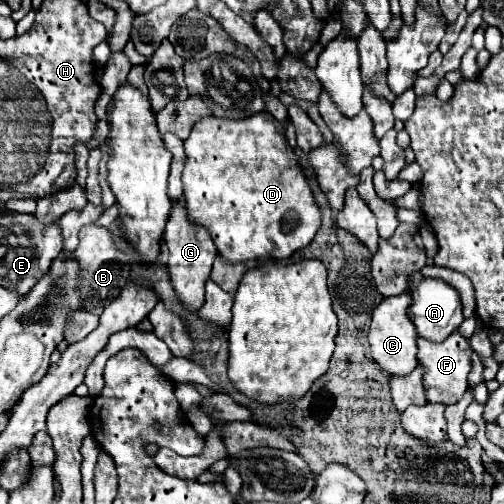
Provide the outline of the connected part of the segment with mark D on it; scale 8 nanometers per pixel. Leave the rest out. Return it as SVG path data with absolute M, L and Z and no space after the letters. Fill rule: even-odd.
M268 111L240 123L210 115L202 117L184 141L188 161L182 183L190 221L210 231L218 253L230 263L256 257L290 257L294 251L306 247L322 225L320 207L314 201L304 169L300 165L278 165L278 157L290 151L278 127ZM272 149L282 151L276 153ZM266 157L270 159L268 165L274 167L262 165Z

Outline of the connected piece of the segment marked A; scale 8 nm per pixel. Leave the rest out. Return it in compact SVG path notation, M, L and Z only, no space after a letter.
M414 273L410 275L410 287L408 287L410 295L412 295L412 305L410 305L410 319L416 325L416 331L420 337L426 337L430 341L444 341L448 335L452 335L460 323L464 321L462 315L462 301L458 291L448 285L442 279L432 279L432 277L424 277L422 273Z

